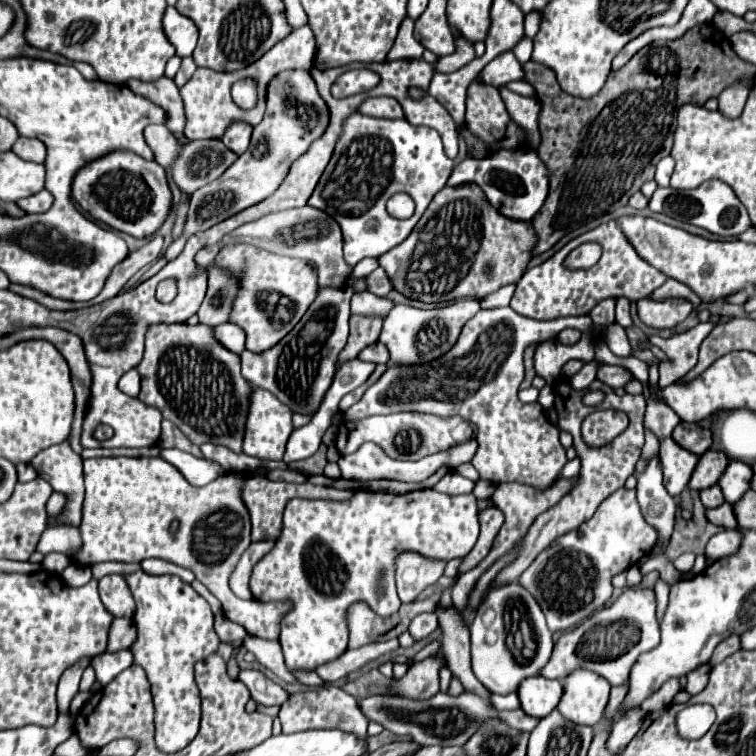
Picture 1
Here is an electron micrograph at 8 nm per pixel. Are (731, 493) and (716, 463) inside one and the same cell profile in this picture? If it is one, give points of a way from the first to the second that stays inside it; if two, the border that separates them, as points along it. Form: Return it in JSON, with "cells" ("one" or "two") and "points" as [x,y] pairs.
{"cells":"two","points":[[718,484],[719,478],[722,476],[722,473],[724,473],[726,467],[728,466],[728,463],[731,460]]}

